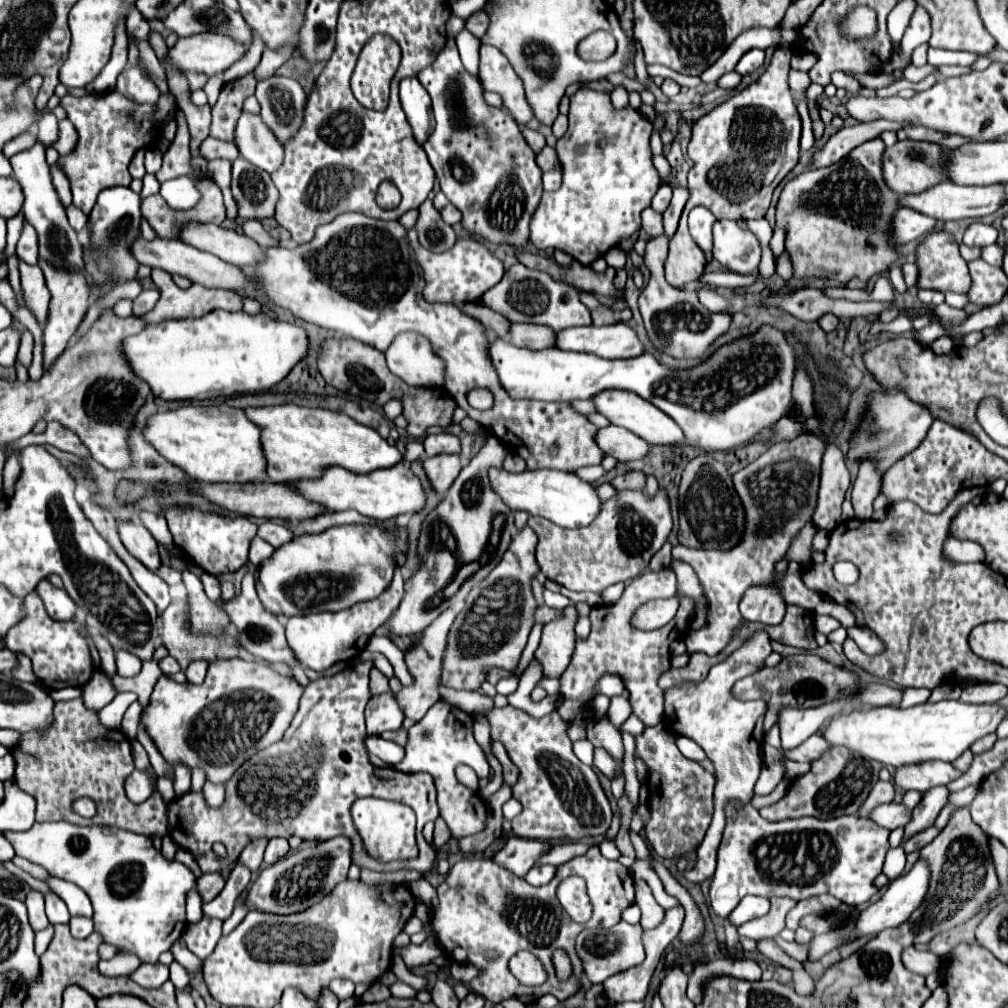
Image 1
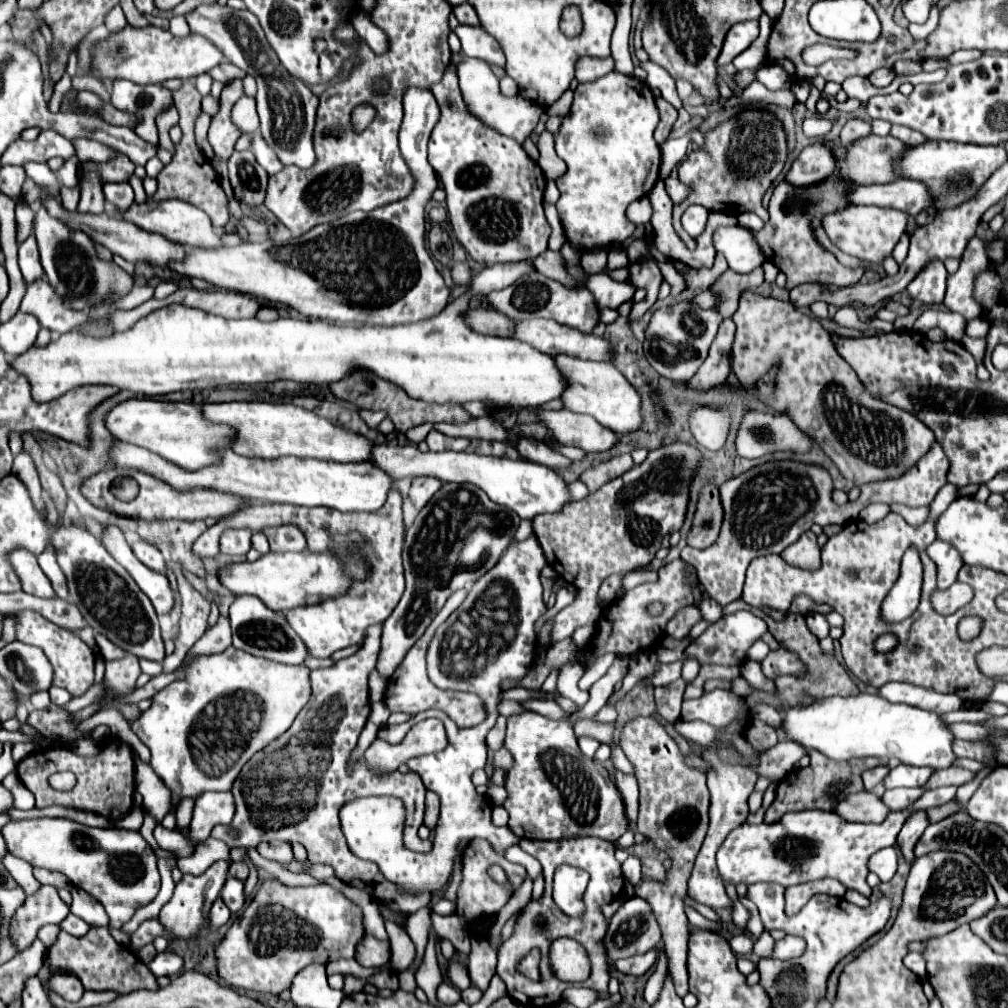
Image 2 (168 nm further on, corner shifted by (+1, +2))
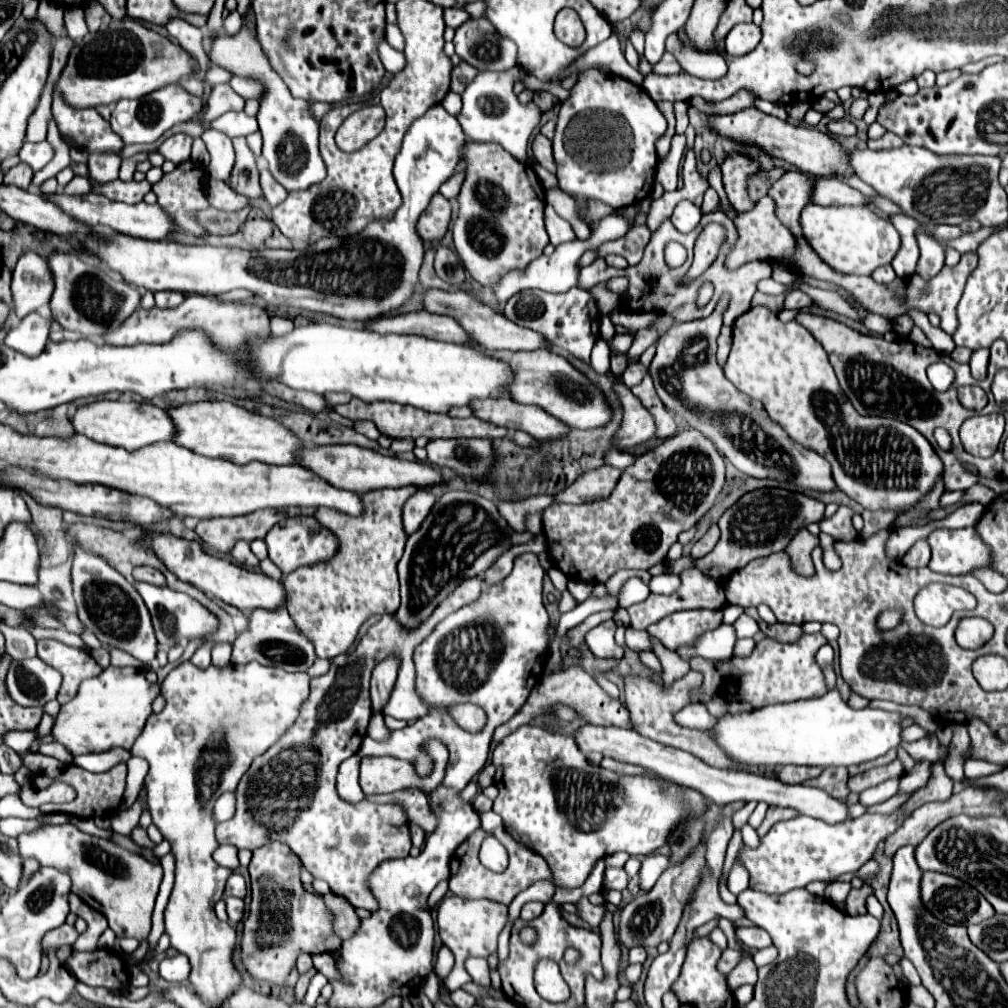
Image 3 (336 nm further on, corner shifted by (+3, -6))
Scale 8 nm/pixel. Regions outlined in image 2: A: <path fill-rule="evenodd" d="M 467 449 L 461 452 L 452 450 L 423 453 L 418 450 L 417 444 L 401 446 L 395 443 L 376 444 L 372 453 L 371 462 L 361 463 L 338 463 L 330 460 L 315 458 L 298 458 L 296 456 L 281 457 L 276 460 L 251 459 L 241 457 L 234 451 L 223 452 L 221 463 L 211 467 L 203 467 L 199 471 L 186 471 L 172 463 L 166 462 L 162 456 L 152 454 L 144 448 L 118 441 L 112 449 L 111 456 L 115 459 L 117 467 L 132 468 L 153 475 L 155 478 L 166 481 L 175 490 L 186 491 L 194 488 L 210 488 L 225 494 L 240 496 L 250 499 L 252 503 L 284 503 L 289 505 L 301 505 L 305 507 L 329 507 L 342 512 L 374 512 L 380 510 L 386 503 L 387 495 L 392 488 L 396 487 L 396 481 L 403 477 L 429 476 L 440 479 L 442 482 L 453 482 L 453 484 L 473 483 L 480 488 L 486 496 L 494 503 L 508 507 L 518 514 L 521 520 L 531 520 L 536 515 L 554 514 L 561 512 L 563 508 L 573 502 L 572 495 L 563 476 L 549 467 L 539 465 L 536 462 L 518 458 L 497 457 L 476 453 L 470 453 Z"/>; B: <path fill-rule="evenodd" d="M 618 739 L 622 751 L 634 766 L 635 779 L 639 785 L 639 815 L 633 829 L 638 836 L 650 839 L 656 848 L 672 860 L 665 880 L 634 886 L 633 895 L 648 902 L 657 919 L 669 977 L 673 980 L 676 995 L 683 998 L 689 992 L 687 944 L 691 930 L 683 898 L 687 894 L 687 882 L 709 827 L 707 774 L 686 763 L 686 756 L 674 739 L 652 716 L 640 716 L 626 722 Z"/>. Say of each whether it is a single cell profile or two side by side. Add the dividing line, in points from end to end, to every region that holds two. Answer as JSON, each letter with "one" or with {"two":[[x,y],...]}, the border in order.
{"A":{"two":[[370,462],[384,470],[395,481]]},"B":"one"}

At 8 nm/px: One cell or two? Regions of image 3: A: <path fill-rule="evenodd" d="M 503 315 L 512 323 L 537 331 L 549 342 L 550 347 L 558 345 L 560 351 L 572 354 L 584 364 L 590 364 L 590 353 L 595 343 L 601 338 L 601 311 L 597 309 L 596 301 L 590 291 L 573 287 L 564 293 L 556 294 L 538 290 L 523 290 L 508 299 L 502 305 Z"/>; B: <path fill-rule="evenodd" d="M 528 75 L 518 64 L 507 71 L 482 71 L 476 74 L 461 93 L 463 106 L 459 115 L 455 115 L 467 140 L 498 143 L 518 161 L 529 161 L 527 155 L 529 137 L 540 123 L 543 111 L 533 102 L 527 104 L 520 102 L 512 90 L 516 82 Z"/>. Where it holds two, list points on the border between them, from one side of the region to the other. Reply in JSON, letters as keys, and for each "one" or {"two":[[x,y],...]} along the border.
{"A":"one","B":"one"}

